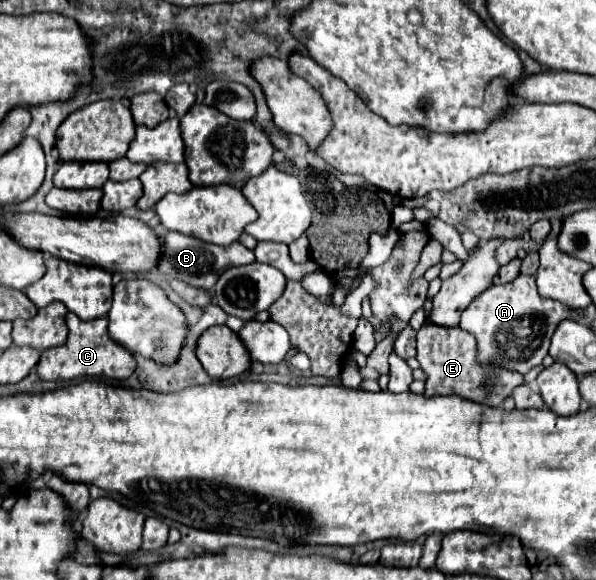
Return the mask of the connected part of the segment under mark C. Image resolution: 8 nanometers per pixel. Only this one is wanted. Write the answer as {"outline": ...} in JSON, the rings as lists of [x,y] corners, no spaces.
{"outline":[[[67,313],[67,327],[69,327],[69,339],[65,345],[45,349],[41,351],[41,359],[37,363],[37,373],[43,381],[71,381],[71,379],[85,379],[85,377],[97,377],[97,379],[127,379],[135,371],[137,363],[133,355],[123,349],[121,345],[115,345],[115,341],[107,335],[107,317],[83,321],[75,313]]]}

